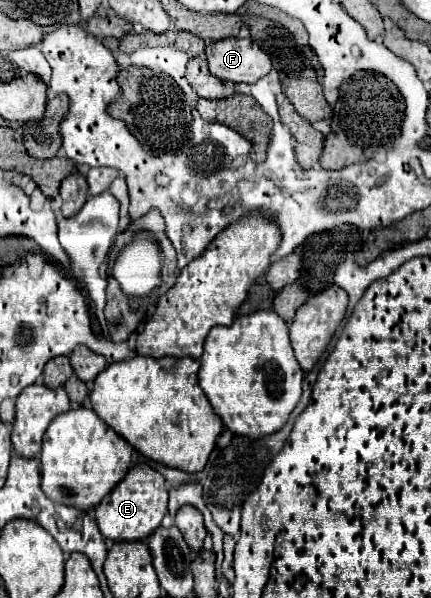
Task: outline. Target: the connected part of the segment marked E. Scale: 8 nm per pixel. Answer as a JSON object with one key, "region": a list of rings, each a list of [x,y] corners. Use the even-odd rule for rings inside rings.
{"region":[[[146,463],[134,465],[126,477],[96,505],[96,523],[106,539],[138,541],[146,539],[162,521],[168,507],[166,479]]]}

